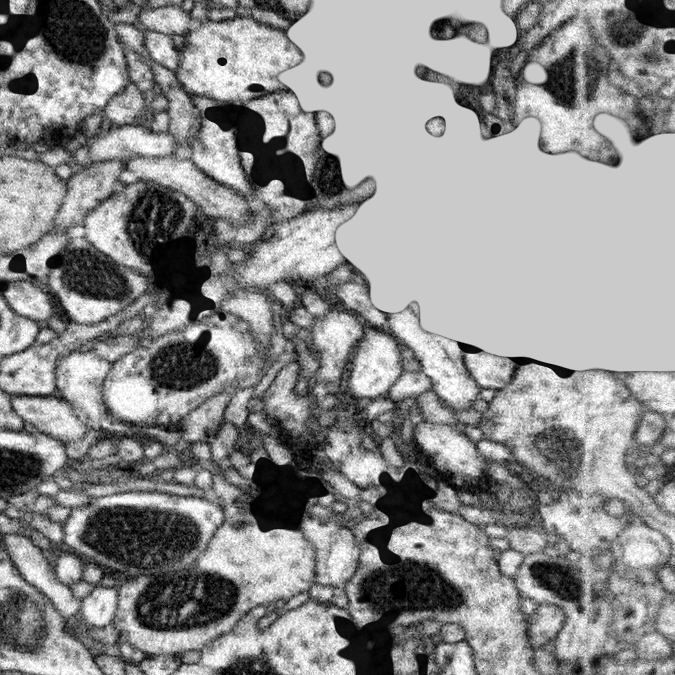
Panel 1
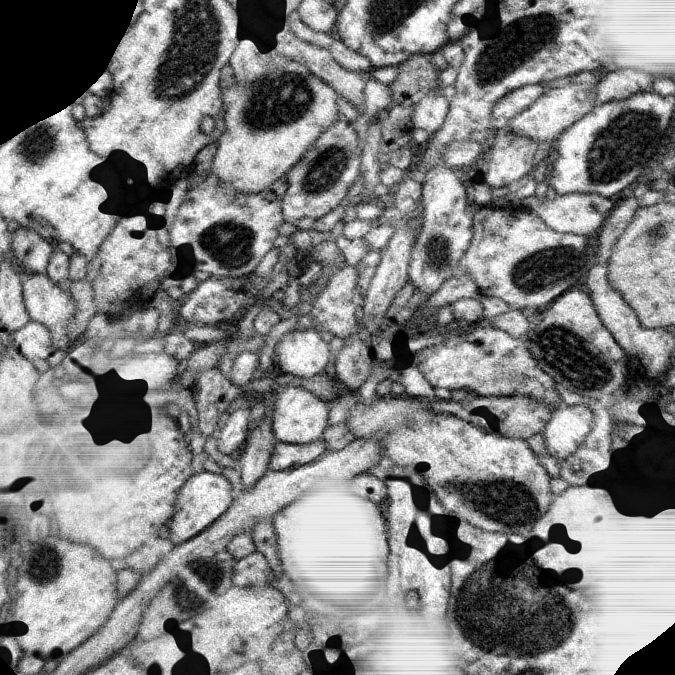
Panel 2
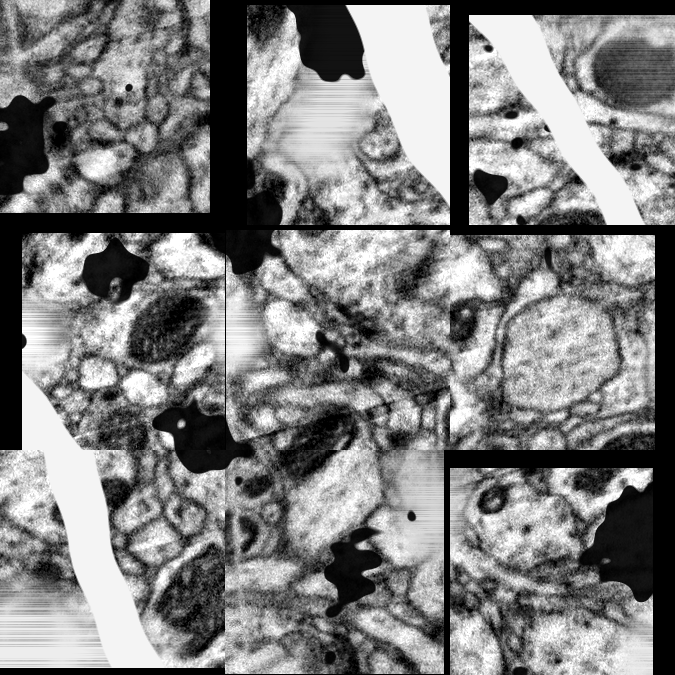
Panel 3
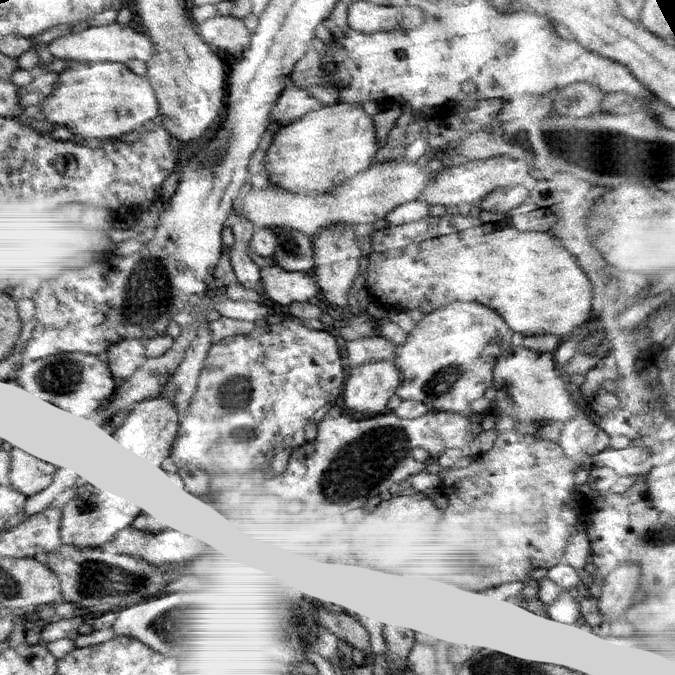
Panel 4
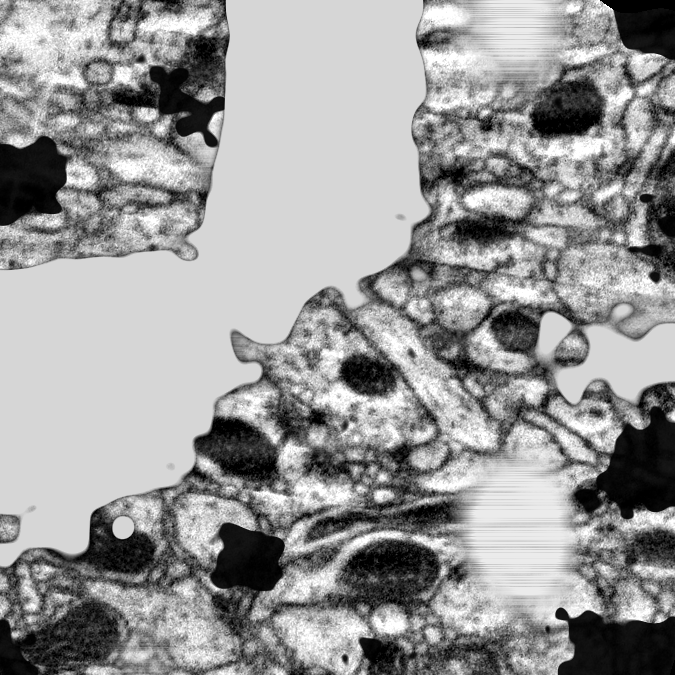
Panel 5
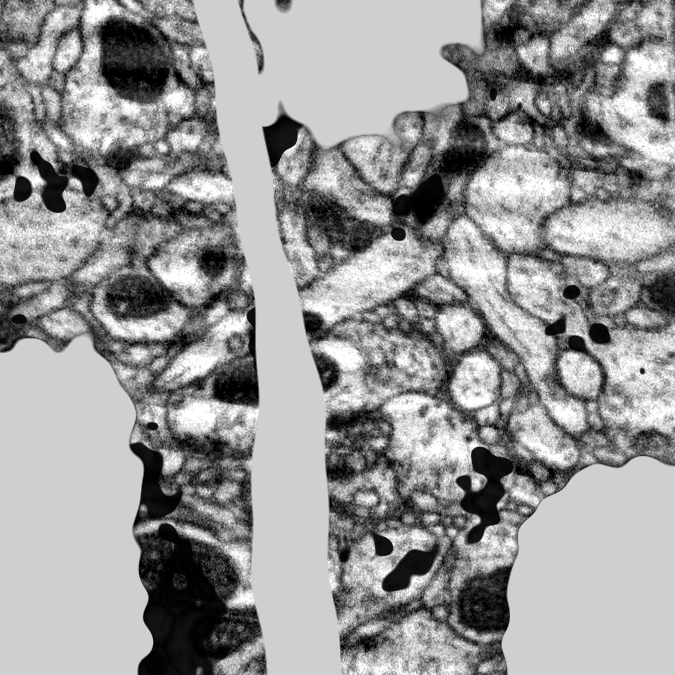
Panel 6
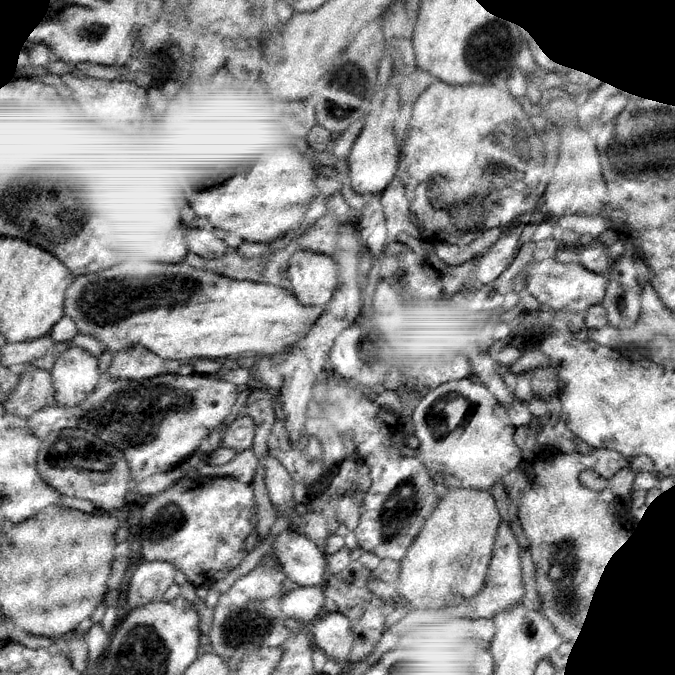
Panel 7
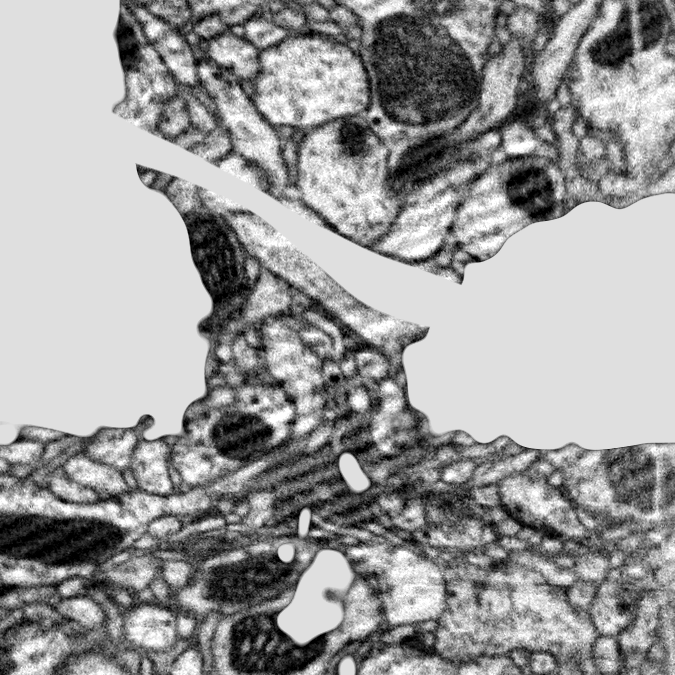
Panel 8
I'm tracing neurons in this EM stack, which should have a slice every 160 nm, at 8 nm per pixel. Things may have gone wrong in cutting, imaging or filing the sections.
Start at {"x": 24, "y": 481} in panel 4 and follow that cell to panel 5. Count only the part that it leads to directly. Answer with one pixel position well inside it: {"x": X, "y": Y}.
{"x": 505, "y": 405}

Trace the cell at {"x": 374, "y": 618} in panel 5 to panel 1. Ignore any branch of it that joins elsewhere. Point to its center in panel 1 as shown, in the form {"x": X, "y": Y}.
{"x": 96, "y": 610}

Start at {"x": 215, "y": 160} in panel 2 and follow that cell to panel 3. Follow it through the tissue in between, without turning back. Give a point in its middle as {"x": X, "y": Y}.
{"x": 476, "y": 75}

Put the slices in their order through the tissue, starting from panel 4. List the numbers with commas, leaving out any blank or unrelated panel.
4, 5, 6, 1, 8, 2, 7, 3

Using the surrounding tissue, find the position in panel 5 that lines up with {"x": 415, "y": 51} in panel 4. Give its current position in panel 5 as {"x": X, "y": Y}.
{"x": 147, "y": 38}

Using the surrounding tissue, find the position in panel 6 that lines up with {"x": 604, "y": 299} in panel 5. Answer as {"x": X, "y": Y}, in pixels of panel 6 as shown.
{"x": 39, "y": 245}

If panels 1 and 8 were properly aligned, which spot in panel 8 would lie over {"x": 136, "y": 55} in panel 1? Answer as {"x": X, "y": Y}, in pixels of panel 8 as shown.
{"x": 188, "y": 80}

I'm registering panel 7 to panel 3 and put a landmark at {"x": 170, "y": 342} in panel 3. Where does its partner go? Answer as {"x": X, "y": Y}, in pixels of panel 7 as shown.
{"x": 264, "y": 628}

